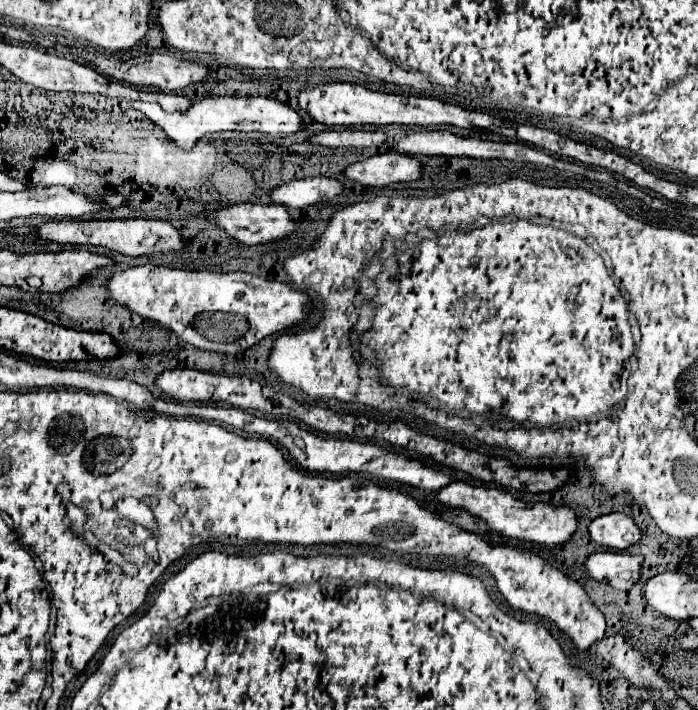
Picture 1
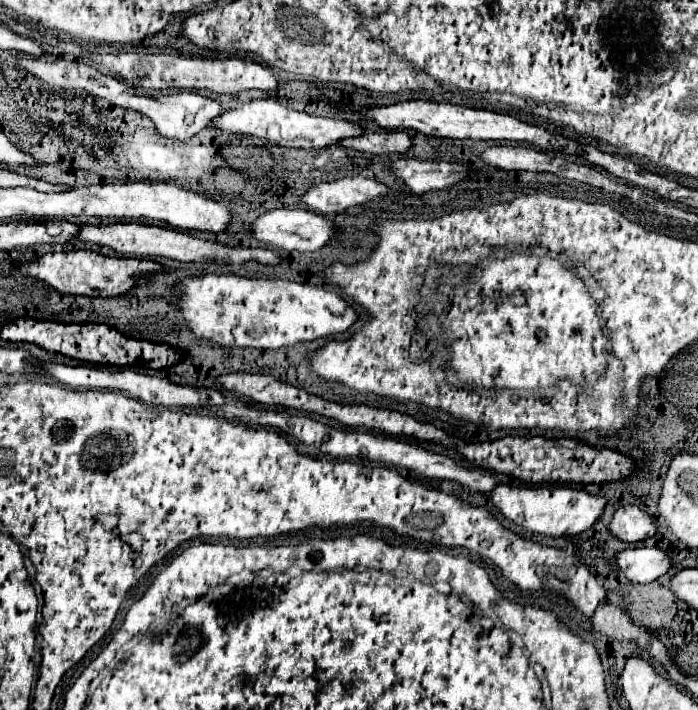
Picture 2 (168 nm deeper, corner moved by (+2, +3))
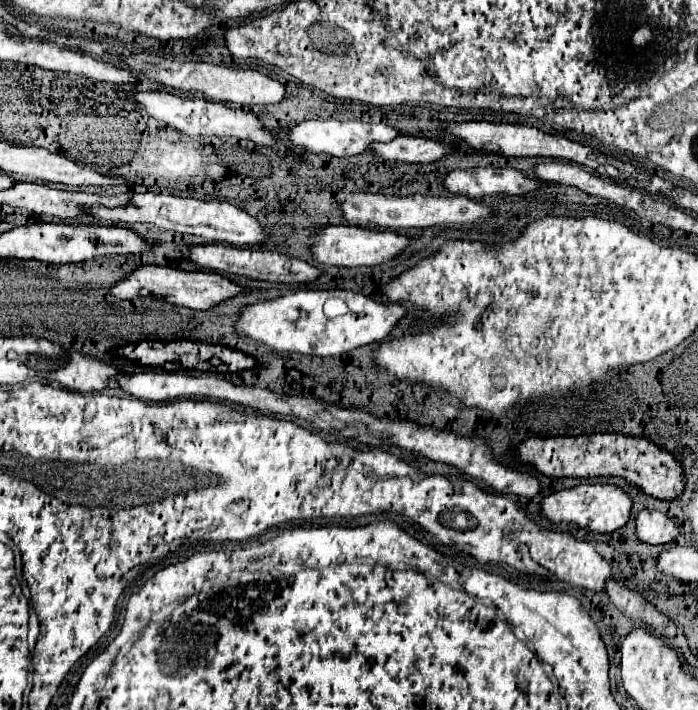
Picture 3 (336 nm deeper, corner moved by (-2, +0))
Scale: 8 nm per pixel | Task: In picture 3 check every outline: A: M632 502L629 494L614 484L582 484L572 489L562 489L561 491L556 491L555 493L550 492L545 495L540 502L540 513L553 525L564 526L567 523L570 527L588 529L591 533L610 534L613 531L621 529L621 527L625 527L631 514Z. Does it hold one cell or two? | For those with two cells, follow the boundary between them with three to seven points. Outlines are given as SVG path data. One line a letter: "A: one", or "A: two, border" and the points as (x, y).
A: one

